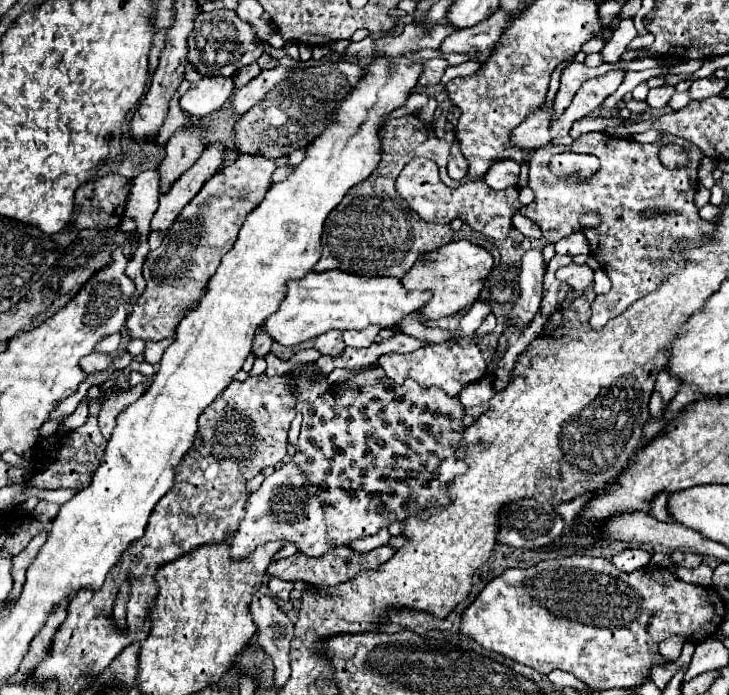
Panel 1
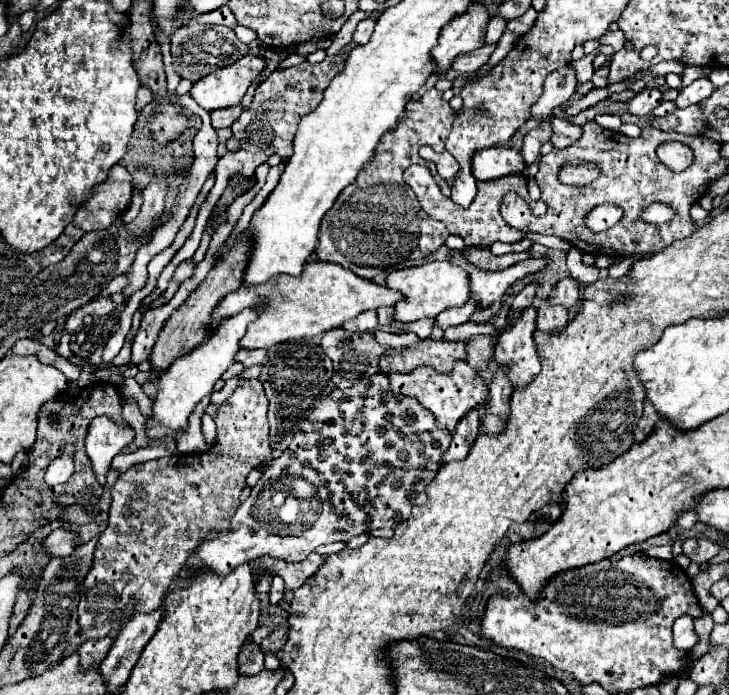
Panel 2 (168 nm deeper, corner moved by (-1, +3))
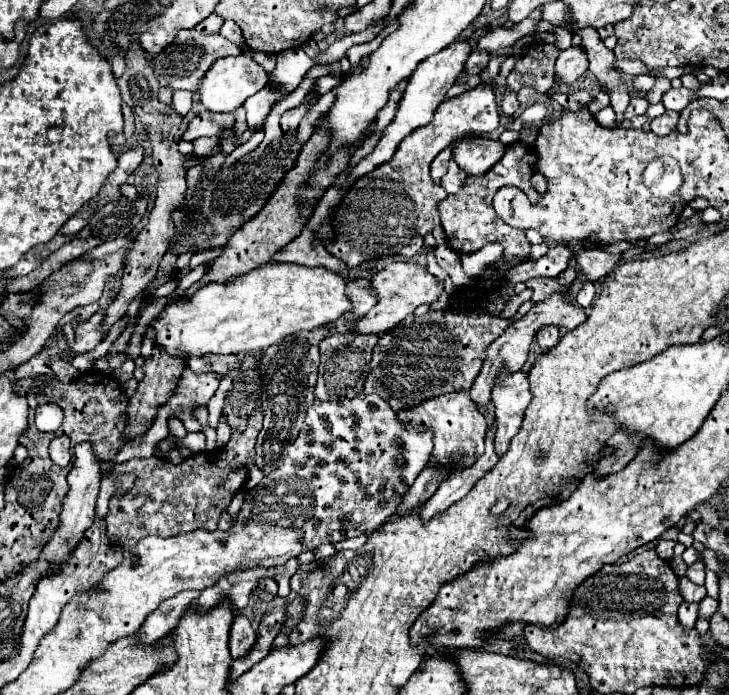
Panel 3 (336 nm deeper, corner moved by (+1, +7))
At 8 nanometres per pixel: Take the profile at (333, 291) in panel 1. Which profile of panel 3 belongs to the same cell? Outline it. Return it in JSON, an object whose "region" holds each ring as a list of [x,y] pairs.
{"region":[[[268,262],[248,274],[242,274],[230,282],[210,282],[202,286],[190,300],[176,300],[168,306],[152,326],[156,328],[156,344],[164,346],[172,356],[204,356],[204,354],[248,354],[254,350],[266,350],[270,344],[294,334],[298,330],[314,330],[336,322],[352,310],[352,300],[346,296],[346,280],[328,268],[310,268],[286,262]]]}

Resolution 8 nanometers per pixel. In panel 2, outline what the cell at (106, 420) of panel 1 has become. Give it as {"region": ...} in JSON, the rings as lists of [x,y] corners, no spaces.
{"region":[[[106,416],[92,420],[84,448],[86,448],[86,456],[92,462],[92,472],[100,482],[100,486],[106,484],[106,474],[110,470],[112,458],[132,440],[134,440],[134,430],[130,426],[122,428]]]}

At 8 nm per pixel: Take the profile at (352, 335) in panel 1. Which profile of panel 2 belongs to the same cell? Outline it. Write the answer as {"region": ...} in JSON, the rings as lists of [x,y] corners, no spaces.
{"region":[[[370,310],[370,312],[364,312],[364,314],[360,314],[360,316],[344,322],[342,326],[344,326],[346,330],[358,332],[358,334],[362,334],[362,332],[372,332],[372,330],[376,330],[376,326],[378,326],[378,318],[376,318],[376,312]]]}

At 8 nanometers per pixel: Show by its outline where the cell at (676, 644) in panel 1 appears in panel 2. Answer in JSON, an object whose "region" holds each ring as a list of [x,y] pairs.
{"region":[[[688,614],[680,616],[680,618],[674,622],[674,646],[676,646],[678,650],[690,652],[696,642],[698,642],[698,634],[694,632],[692,616],[688,616]]]}

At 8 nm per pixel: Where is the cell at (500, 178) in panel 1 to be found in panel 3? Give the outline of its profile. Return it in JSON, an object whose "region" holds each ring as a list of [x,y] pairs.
{"region":[[[474,138],[458,142],[454,150],[454,160],[464,168],[466,174],[478,176],[486,174],[506,152],[506,144],[490,138]]]}

